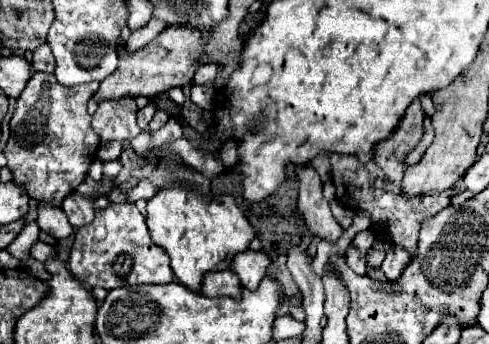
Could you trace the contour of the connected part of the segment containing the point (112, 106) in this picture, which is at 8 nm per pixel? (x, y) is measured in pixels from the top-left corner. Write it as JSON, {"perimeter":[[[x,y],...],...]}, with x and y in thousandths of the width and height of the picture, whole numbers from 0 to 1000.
{"perimeter":[[[254,279],[245,291],[213,291],[200,302],[196,331],[188,337],[188,372],[213,413],[266,407],[286,390],[278,326],[282,308],[270,279]]]}

